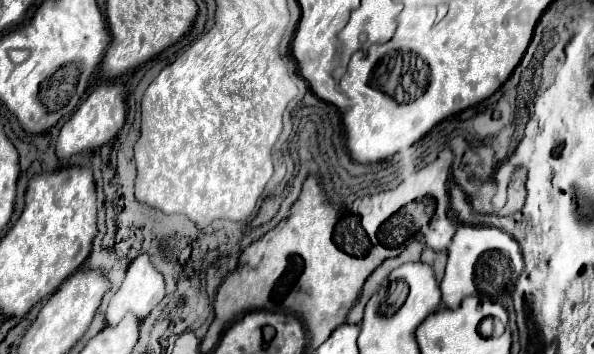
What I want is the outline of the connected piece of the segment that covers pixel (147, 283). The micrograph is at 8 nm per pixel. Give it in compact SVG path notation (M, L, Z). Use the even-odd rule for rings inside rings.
M139 255L127 269L123 285L111 297L107 307L107 325L117 325L125 313L145 319L165 297L163 275L151 265L149 255Z

